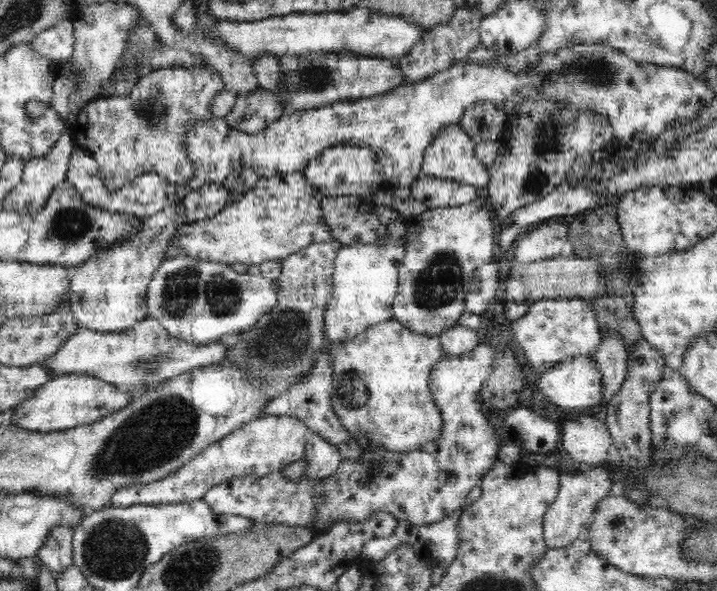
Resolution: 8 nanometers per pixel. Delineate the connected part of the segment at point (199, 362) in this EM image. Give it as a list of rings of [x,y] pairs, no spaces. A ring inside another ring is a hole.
[[[150,316],[120,332],[109,333],[78,327],[73,333],[74,336],[70,336],[64,346],[60,346],[56,353],[40,362],[49,374],[87,374],[113,384],[118,392],[129,392],[136,396],[158,389],[167,379],[198,366],[220,364],[228,354],[228,348],[224,344],[204,346],[175,338],[160,321]]]

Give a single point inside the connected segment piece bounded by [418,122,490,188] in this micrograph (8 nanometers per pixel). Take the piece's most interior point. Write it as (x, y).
(451, 155)

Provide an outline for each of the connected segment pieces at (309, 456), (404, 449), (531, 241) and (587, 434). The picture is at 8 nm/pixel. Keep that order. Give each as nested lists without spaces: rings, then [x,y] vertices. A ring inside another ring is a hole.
[[[307,430],[307,443],[305,446],[306,477],[324,480],[333,476],[340,466],[340,453],[338,445],[324,440],[317,432]]]
[[[392,318],[367,328],[348,342],[332,343],[325,348],[329,352],[333,366],[331,392],[333,409],[362,451],[372,452],[384,448],[394,453],[409,453],[439,437],[443,420],[440,409],[432,398],[429,376],[431,368],[443,355],[440,336],[417,334],[396,318]]]
[[[542,224],[523,240],[518,240],[512,262],[532,264],[554,259],[562,254],[562,247],[570,240],[568,224]]]
[[[577,414],[574,420],[566,420],[562,424],[562,448],[569,458],[585,466],[594,466],[603,462],[613,450],[613,440],[605,422],[600,422],[592,416]]]

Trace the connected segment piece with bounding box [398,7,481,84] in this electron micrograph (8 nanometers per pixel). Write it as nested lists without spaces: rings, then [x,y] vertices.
[[[457,7],[454,16],[447,23],[427,29],[423,37],[412,47],[412,50],[406,56],[400,58],[398,67],[402,70],[402,75],[404,75],[404,84],[423,81],[432,76],[432,74],[448,70],[456,62],[466,59],[481,44],[480,23],[476,17],[477,14],[477,12],[470,8]]]

